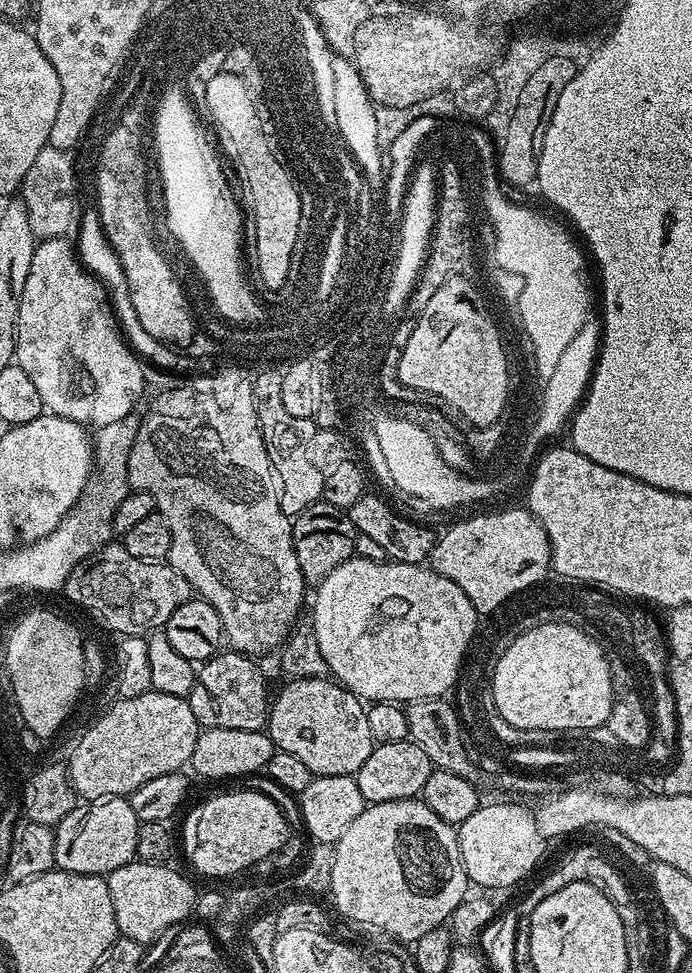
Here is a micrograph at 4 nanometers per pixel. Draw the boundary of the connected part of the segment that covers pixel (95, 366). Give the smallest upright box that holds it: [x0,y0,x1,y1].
[14,238,144,426]

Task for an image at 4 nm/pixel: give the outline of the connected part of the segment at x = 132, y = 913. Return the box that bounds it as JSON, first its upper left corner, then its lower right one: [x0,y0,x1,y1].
[107,862,198,942]

